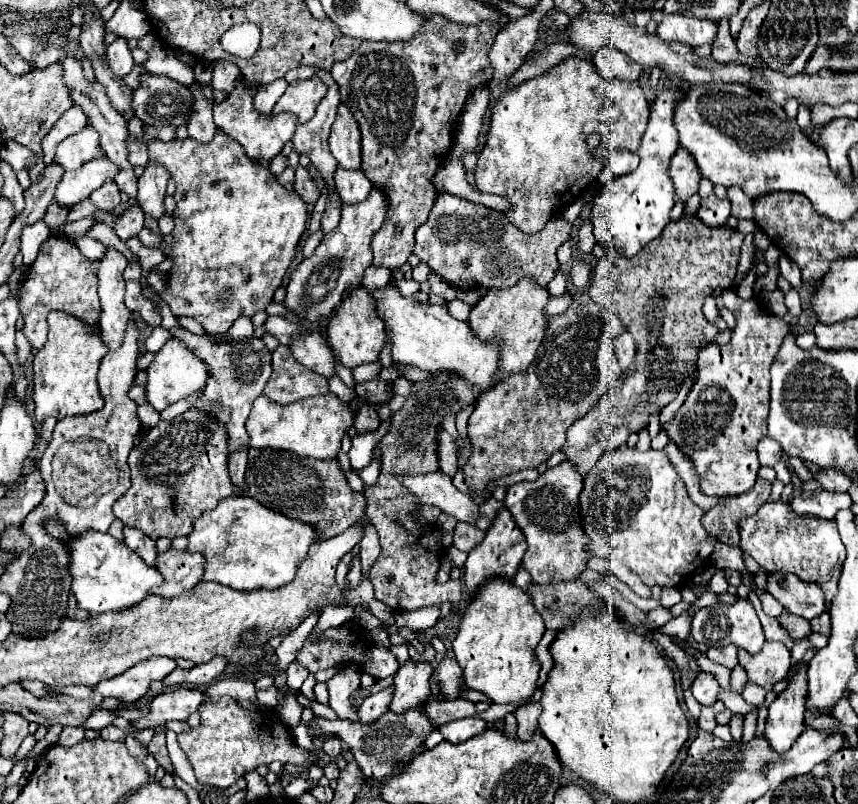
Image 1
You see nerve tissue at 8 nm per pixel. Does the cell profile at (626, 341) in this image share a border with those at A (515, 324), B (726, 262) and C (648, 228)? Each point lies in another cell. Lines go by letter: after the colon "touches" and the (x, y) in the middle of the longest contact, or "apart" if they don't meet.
A: apart
B: touches (634, 345)
C: apart

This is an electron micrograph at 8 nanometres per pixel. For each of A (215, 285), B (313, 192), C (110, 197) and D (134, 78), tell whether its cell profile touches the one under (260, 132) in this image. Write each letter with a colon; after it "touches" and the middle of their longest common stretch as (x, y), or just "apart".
A: touches (238, 143)
B: apart
C: apart
D: apart

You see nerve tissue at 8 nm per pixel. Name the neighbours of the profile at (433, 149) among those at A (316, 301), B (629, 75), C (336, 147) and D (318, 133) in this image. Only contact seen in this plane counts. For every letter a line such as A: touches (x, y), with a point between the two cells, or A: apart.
A: touches (383, 219)
B: apart
C: touches (358, 129)
D: touches (337, 85)

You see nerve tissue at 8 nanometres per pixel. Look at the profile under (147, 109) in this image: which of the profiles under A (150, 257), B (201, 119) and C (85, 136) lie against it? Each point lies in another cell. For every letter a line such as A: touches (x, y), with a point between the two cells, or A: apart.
A: apart
B: touches (193, 104)
C: apart

